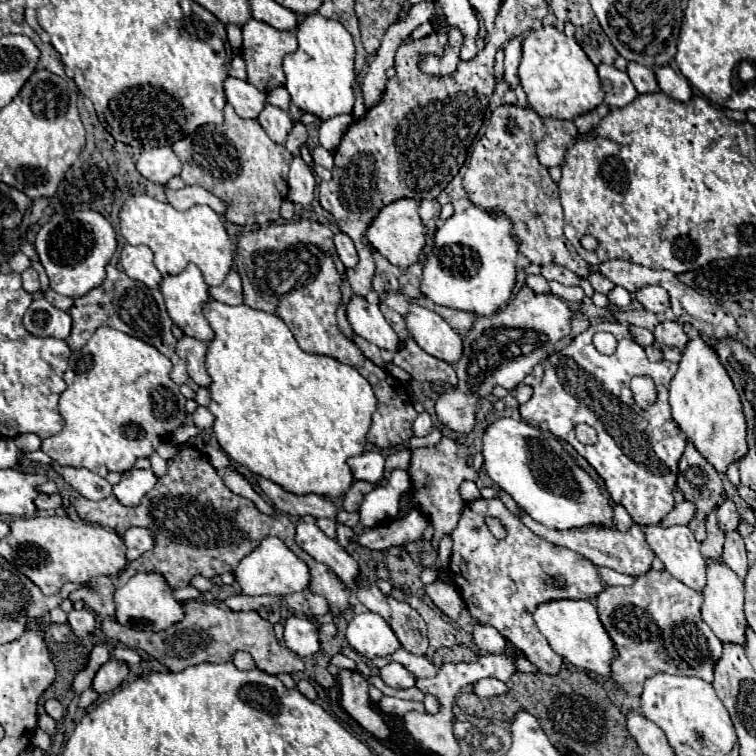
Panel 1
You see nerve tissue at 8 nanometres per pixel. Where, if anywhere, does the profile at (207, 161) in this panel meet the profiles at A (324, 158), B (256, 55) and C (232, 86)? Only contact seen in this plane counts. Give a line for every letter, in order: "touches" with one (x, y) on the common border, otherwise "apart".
A: apart
B: apart
C: touches (245, 118)

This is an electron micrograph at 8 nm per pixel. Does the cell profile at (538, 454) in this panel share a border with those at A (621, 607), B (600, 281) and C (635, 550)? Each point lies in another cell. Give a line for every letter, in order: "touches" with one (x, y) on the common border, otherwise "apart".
A: apart
B: apart
C: touches (565, 529)

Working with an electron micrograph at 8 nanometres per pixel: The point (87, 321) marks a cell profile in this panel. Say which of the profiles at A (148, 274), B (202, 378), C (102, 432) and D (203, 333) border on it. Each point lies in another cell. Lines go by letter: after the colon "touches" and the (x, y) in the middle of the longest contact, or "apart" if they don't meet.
A: touches (136, 280)
B: touches (182, 358)
C: touches (139, 340)
D: touches (165, 306)

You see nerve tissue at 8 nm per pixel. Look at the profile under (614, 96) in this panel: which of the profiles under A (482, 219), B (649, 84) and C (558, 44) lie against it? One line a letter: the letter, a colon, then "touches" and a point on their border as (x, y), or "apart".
A: apart
B: touches (632, 82)
C: touches (600, 83)

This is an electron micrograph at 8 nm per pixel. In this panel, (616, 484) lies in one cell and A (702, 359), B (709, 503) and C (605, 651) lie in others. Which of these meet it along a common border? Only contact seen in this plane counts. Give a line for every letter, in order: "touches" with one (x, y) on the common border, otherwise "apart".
A: touches (670, 408)
B: touches (678, 462)
C: apart

